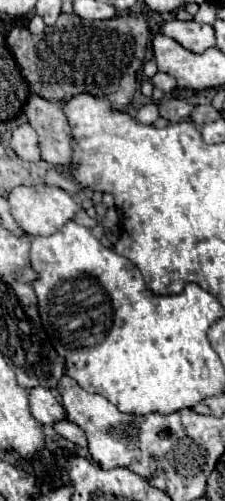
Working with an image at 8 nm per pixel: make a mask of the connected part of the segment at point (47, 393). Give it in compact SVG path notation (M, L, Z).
M45 387L29 389L29 407L31 415L39 425L49 425L65 419L65 409L51 389Z

